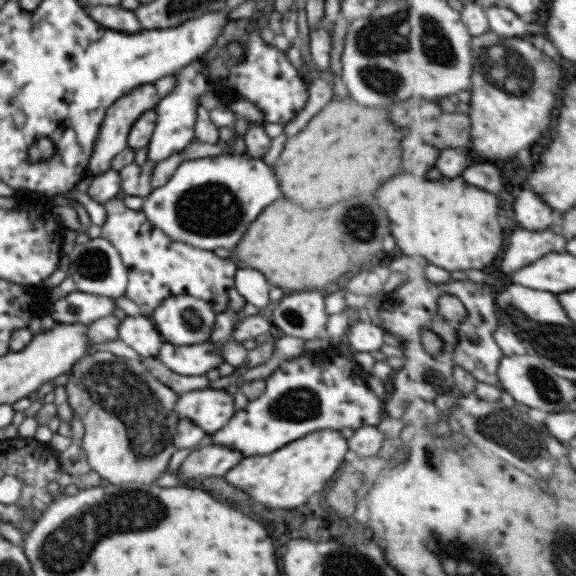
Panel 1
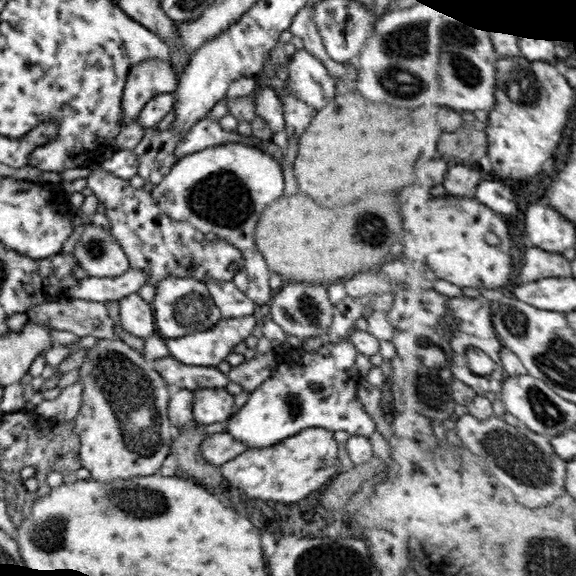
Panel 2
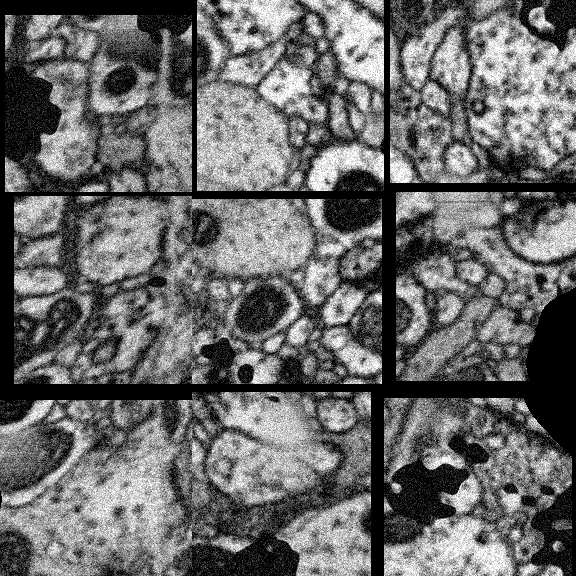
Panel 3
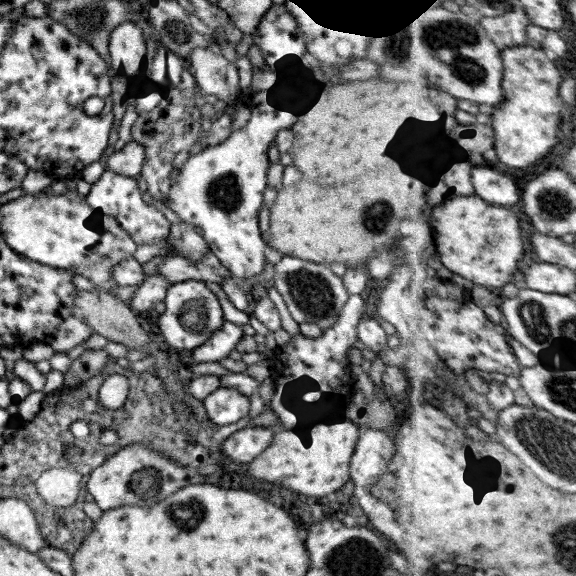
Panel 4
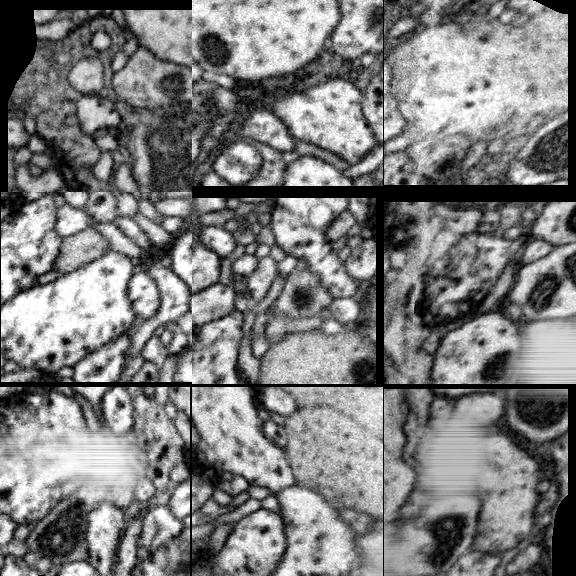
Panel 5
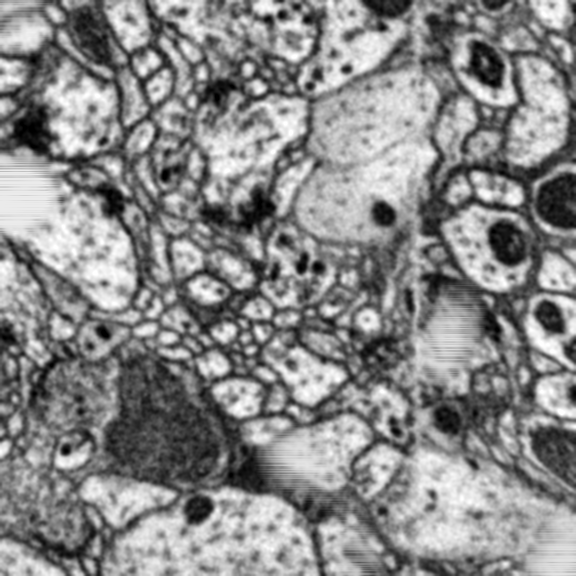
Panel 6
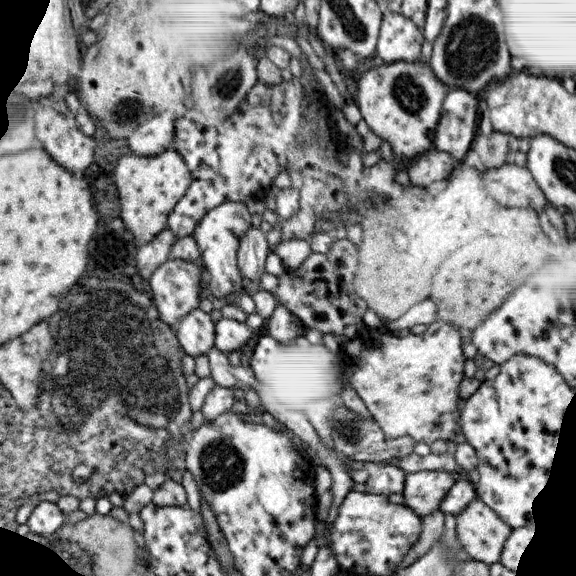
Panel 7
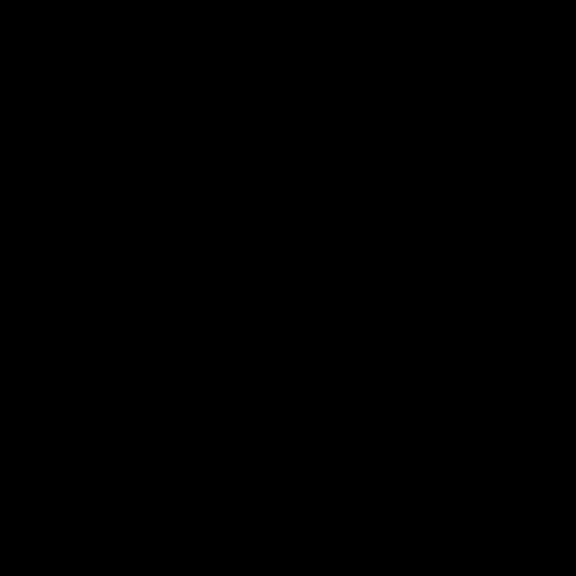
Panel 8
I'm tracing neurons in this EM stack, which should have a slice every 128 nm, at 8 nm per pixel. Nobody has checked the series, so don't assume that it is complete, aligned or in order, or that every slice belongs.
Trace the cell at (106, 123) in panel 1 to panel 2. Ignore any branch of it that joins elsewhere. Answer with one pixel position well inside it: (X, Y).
(150, 79)

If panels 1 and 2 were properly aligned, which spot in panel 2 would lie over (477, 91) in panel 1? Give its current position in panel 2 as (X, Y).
(491, 105)

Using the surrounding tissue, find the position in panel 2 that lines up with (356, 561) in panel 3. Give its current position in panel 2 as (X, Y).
(186, 546)

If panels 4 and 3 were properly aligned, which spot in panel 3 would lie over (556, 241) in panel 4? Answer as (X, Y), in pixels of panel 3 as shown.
(33, 244)

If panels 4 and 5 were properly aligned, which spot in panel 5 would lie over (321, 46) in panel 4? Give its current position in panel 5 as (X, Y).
(295, 534)

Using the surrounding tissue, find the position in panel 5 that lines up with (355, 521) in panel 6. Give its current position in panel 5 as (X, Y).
(375, 56)

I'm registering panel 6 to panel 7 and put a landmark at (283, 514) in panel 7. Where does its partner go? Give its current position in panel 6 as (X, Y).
(75, 211)

